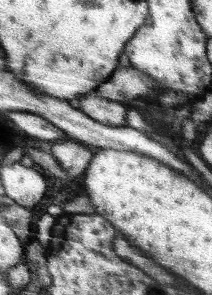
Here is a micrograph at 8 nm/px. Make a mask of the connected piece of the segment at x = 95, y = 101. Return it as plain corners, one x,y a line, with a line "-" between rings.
89,93
81,97
83,112
93,119
107,125
127,126
127,110
130,106
124,102
107,99
103,95

